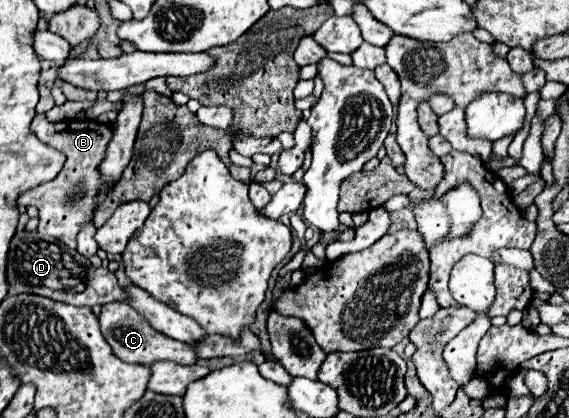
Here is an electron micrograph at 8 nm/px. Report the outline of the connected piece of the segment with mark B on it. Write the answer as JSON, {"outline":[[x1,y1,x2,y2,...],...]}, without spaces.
{"outline":[[38,113,32,121,32,131,46,145,60,149,66,155,66,163,54,181,22,193,18,199,18,205,38,207,40,211,38,231,54,239,60,239,70,249,76,249,76,235,86,223,90,223,94,209,96,209,94,199,96,199,96,189,100,189,100,169,98,167,100,167,100,161,104,159,108,141,112,139,112,127,89,120,72,121,70,119,70,121,50,123,44,113]]}

